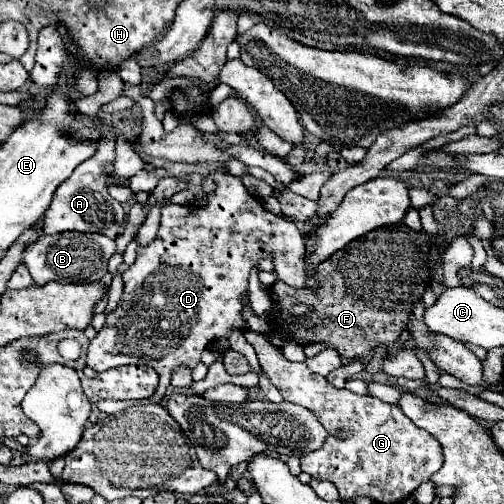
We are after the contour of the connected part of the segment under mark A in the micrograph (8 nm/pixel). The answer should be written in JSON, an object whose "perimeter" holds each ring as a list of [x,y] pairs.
{"perimeter":[[[112,126],[98,127],[101,132],[101,139],[97,145],[97,153],[83,161],[69,179],[65,179],[49,205],[49,209],[43,215],[43,233],[53,235],[61,231],[81,231],[81,233],[101,233],[111,239],[119,237],[123,231],[125,223],[125,209],[121,203],[117,203],[109,193],[107,193],[107,179],[103,175],[105,163],[113,163],[115,159],[116,137]]]}

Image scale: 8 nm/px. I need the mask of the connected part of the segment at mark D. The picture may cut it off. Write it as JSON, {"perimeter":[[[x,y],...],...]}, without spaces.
{"perimeter":[[[211,173],[217,181],[217,191],[209,195],[209,205],[165,205],[161,211],[159,231],[153,243],[137,247],[135,263],[123,273],[123,285],[141,285],[131,293],[121,295],[119,307],[107,315],[105,327],[89,343],[87,365],[95,371],[107,371],[119,365],[149,363],[159,373],[159,387],[155,395],[141,403],[159,403],[169,387],[171,373],[177,367],[197,367],[201,353],[217,339],[227,339],[233,329],[245,329],[243,297],[247,295],[249,273],[265,257],[273,257],[273,271],[287,285],[301,289],[305,285],[305,245],[297,225],[285,217],[277,217],[263,209],[261,201],[253,197],[239,177],[227,173]]]}

